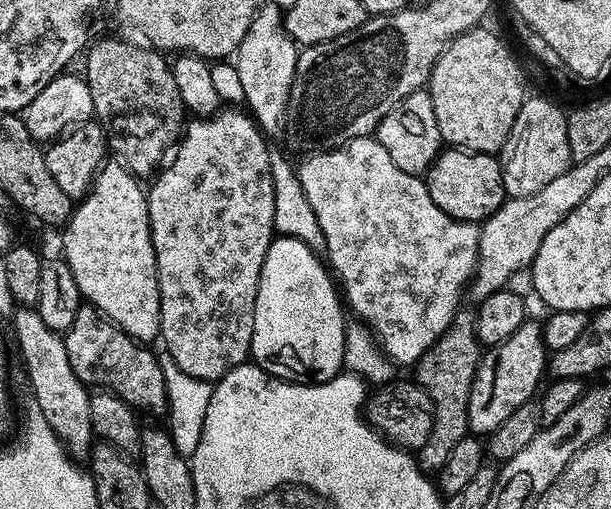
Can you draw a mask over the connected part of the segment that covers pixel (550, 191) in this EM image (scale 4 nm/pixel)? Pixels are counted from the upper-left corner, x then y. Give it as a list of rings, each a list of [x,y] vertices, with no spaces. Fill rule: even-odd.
[[[571,171],[555,181],[547,181],[527,197],[511,196],[503,201],[481,226],[479,257],[486,253],[486,261],[498,265],[498,269],[517,269],[520,273],[529,270],[536,255],[540,255],[540,247],[544,247],[544,239],[582,202],[584,188],[576,173]]]

